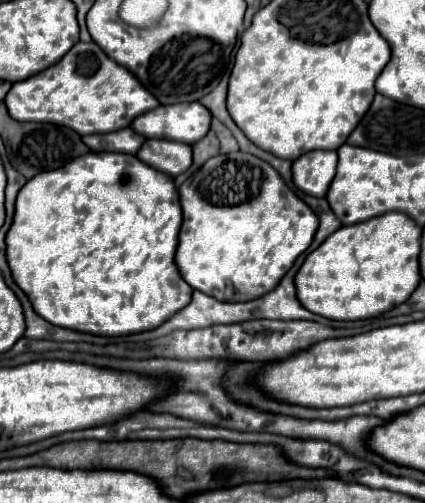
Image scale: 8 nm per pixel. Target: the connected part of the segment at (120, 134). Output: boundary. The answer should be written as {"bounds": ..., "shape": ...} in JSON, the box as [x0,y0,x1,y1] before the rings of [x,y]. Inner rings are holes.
{"bounds":[83,127,145,155],"shape":[[[127,127],[127,129],[119,129],[105,135],[85,135],[83,143],[91,151],[119,151],[119,153],[135,155],[139,147],[145,143],[145,137],[131,131],[131,127]]]}

